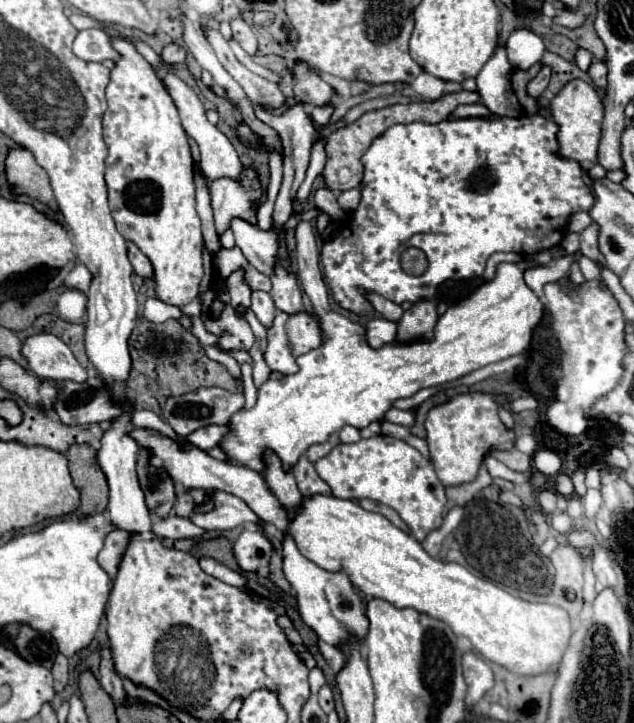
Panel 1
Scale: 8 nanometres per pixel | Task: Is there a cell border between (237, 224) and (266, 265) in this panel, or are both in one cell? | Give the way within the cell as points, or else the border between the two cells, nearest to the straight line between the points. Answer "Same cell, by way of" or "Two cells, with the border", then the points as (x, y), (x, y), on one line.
Same cell, by way of (268, 262)

